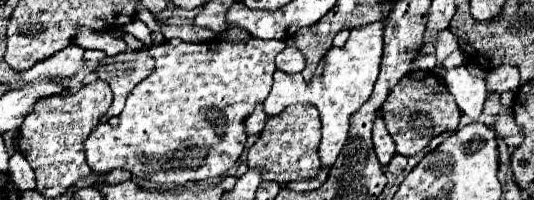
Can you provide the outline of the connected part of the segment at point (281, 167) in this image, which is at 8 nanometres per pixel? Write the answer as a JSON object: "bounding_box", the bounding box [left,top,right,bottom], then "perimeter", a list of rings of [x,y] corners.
{"bounding_box":[247,105,321,183],"perimeter":[[[291,105],[277,117],[269,117],[265,129],[249,151],[247,167],[263,171],[263,181],[289,183],[297,179],[311,179],[319,169],[319,141],[321,141],[321,121],[315,105]]]}

